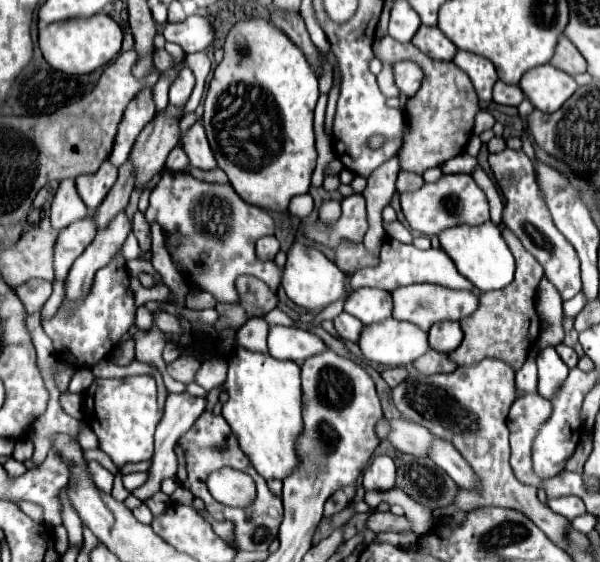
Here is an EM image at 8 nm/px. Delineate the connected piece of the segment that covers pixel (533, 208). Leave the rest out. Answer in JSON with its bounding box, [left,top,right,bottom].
[488,149,582,301]

